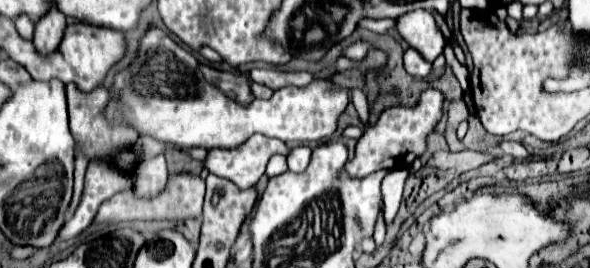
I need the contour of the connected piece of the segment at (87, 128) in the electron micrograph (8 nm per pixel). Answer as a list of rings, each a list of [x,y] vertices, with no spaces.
[[[68,83],[65,88],[68,113],[70,113],[70,131],[72,131],[74,139],[82,145],[82,151],[84,151],[86,157],[90,157],[90,159],[106,157],[112,149],[128,147],[128,145],[132,145],[138,139],[138,133],[134,129],[128,129],[128,125],[114,125],[112,121],[108,121],[104,117],[104,109],[110,103],[108,91],[104,87],[102,89],[98,87],[92,93],[78,91],[74,83]]]

